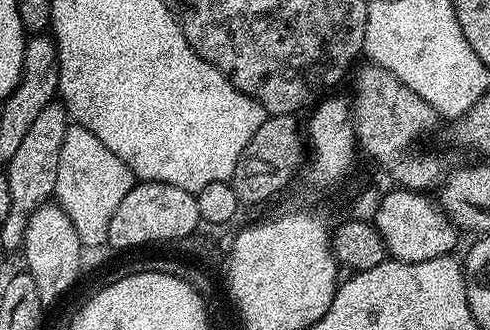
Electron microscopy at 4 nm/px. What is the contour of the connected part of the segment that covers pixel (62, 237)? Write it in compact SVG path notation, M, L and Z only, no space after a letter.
M57 203L37 207L27 220L25 239L21 256L27 260L26 272L30 273L33 283L37 283L37 295L41 295L44 306L51 307L58 297L63 297L79 280L81 267L81 247L77 230L69 223L69 215Z

